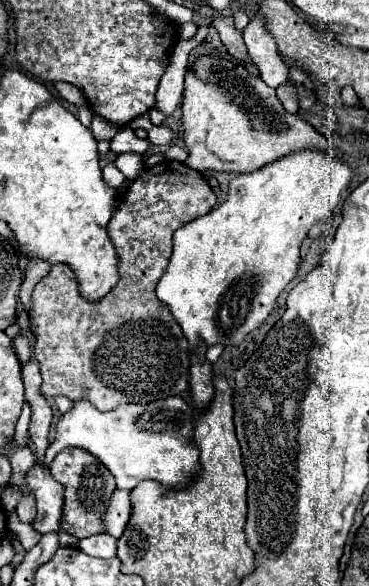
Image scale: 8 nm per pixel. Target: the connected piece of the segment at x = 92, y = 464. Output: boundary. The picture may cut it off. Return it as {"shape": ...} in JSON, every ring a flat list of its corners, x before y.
{"shape":[[71,448,63,450,49,466,51,476,65,486,65,506,63,506,63,518,61,518,61,530,67,534,73,534,77,538,87,538,91,534,103,532,101,516,109,504,109,498,115,490,115,480,109,474,109,470,93,458,89,452]]}

